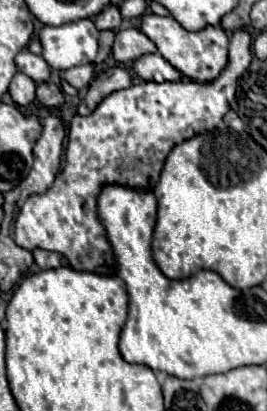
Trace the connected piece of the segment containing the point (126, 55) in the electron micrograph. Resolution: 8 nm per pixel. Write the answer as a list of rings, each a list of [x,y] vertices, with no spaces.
[[[126,28],[116,34],[112,52],[118,62],[130,62],[130,60],[138,60],[144,54],[158,52],[158,48],[144,32],[136,30],[136,28]]]

